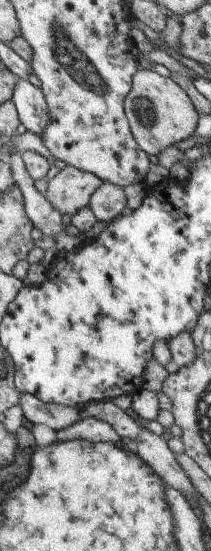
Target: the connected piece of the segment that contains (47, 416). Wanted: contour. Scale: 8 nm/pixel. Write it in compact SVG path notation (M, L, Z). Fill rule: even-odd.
M28 393L19 394L18 404L23 417L30 424L45 424L55 432L82 419L79 415L80 408L62 406L54 402L42 402Z

